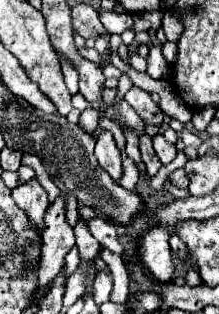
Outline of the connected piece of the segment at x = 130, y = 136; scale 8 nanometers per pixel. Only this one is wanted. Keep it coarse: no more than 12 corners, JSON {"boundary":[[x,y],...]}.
{"boundary":[[125,132],[127,156],[145,172],[139,154],[139,138],[133,132]]}

